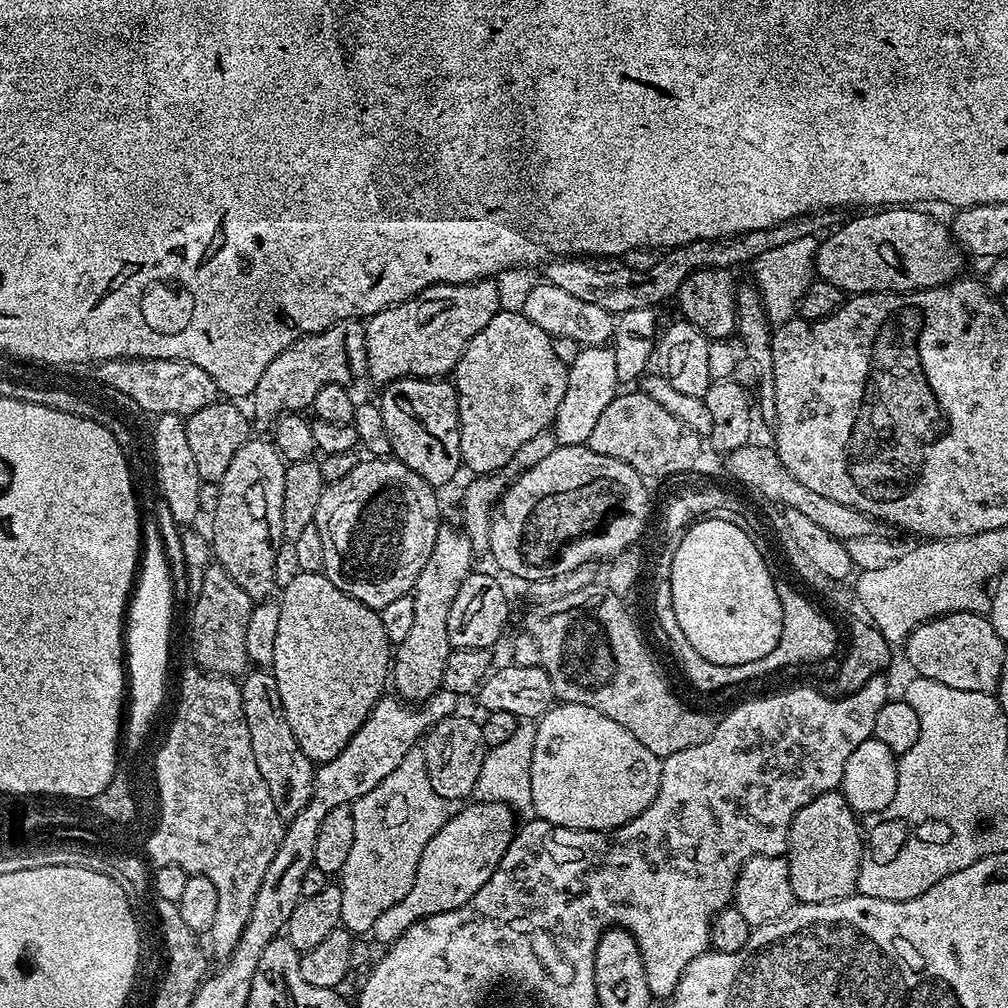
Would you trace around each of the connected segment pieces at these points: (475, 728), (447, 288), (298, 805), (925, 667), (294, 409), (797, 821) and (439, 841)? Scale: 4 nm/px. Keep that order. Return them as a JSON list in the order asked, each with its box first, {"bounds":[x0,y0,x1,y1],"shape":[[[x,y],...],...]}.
[{"bounds":[422,714,486,802],"shape":[[[453,714],[439,720],[433,728],[428,729],[422,741],[430,786],[434,786],[436,793],[442,794],[442,798],[449,802],[467,801],[475,793],[486,751],[480,724],[468,716],[460,715]]]},{"bounds":[362,279,502,386],"shape":[[[495,279],[476,280],[472,284],[435,284],[422,290],[414,298],[390,306],[378,314],[367,317],[362,328],[364,356],[368,359],[368,372],[380,386],[403,380],[406,376],[417,378],[444,378],[455,373],[456,363],[462,358],[466,346],[502,310],[500,288]]]},{"bounds":[239,671,314,822],"shape":[[[249,671],[239,685],[242,714],[246,714],[246,726],[250,730],[250,746],[254,746],[254,762],[258,762],[258,770],[270,790],[270,798],[274,798],[274,810],[278,810],[285,822],[290,821],[314,794],[314,762],[302,754],[302,746],[298,746],[298,738],[294,738],[294,730],[290,730],[290,722],[286,722],[282,694],[278,694],[278,682],[271,671]]]},{"bounds":[903,612,1006,693],"shape":[[[951,612],[927,620],[903,641],[904,656],[917,676],[934,678],[942,686],[954,686],[954,690],[974,690],[995,693],[1002,662],[1006,658],[1006,642],[994,630],[992,621],[980,612]]]},{"bounds":[250,320,361,425],"shape":[[[343,320],[324,332],[303,336],[286,346],[286,350],[282,350],[282,354],[278,354],[278,358],[266,366],[262,378],[258,378],[258,386],[252,391],[250,403],[256,411],[257,422],[271,425],[285,414],[300,414],[311,409],[322,386],[351,385],[352,356],[348,353],[348,332],[359,333],[361,328],[361,321]]]},{"bounds":[786,790,864,903],"shape":[[[839,790],[822,794],[814,798],[814,802],[806,802],[806,806],[794,814],[786,859],[792,894],[799,903],[834,902],[856,892],[860,859],[864,853],[862,828],[856,825],[856,820],[857,813],[853,812],[844,793]]]},{"bounds":[370,802,518,946],"shape":[[[468,802],[461,808],[464,808],[461,812],[453,811],[442,830],[426,842],[426,850],[422,850],[422,858],[418,858],[418,870],[410,894],[374,922],[370,936],[381,946],[394,943],[410,926],[414,926],[414,922],[424,920],[430,914],[458,910],[458,906],[470,902],[470,898],[486,886],[498,862],[502,862],[502,854],[506,854],[518,824],[517,813],[507,804],[498,802]]]}]

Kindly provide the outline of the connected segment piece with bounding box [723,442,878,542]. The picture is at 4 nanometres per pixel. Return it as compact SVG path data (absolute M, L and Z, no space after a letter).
M749 442L738 450L727 453L723 457L724 468L740 484L753 488L760 496L765 496L772 504L781 504L788 508L789 513L810 518L814 526L820 526L828 536L842 541L854 540L875 536L878 532L878 522L873 516L867 516L864 512L854 510L850 506L842 506L834 502L834 498L825 498L822 494L814 494L814 490L806 490L800 482L788 470L782 466L782 462L776 456L775 447L763 448L757 442Z

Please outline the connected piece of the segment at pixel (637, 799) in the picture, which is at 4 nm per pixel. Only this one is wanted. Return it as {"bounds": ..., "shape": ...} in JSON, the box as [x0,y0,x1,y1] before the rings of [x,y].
{"bounds":[530,703,661,832],"shape":[[[557,703],[539,717],[535,725],[534,758],[530,762],[531,811],[537,817],[554,826],[566,826],[574,830],[598,830],[609,832],[642,814],[654,794],[658,794],[661,757],[650,754],[626,726],[618,726],[614,718],[590,710],[590,706]]]}

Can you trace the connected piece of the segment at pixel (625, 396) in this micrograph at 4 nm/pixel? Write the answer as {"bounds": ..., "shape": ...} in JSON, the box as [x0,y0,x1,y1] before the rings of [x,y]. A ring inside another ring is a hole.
{"bounds":[587,390,702,478],"shape":[[[624,390],[614,397],[610,406],[606,406],[606,410],[602,410],[587,443],[590,450],[594,450],[598,454],[606,454],[606,458],[618,458],[622,462],[626,462],[645,478],[676,476],[679,472],[690,471],[700,460],[700,444],[702,444],[701,436],[694,430],[690,430],[690,426],[686,422],[678,422],[678,418],[674,418],[674,414],[667,413],[662,406],[658,406],[658,402],[654,402],[652,398],[639,390]]]}

